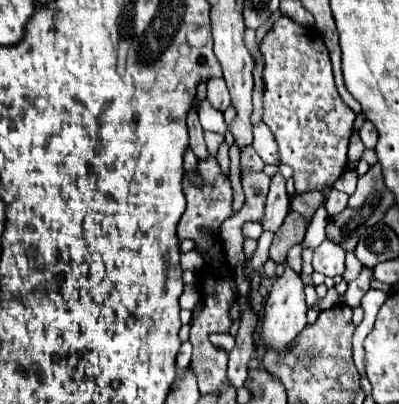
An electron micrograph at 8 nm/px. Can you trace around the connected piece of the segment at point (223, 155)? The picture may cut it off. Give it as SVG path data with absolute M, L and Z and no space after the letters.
M225 141L219 147L216 157L223 173L229 176L230 175L229 146Z

